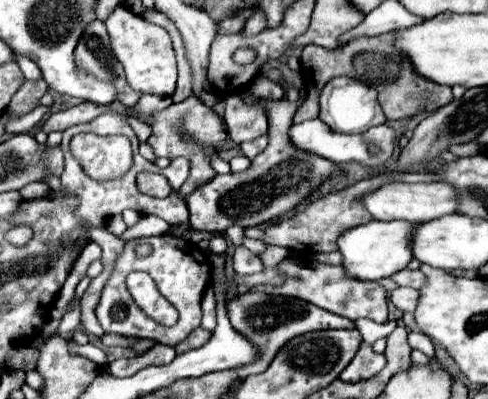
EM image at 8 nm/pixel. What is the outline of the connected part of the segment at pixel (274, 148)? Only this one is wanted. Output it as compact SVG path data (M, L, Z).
M299 89L299 101L265 101L253 97L251 91L241 91L239 97L245 105L259 105L263 107L267 121L269 121L269 143L261 155L251 161L251 167L243 173L229 173L229 175L215 175L205 185L197 187L191 195L185 197L189 209L189 223L195 231L209 231L221 233L231 225L253 227L259 223L267 223L273 217L279 217L293 209L299 201L303 201L325 177L329 177L335 169L335 163L309 155L305 151L297 151L289 143L289 127L293 123L293 115L297 107L305 99L305 89Z

